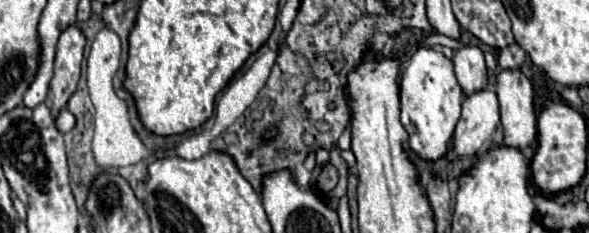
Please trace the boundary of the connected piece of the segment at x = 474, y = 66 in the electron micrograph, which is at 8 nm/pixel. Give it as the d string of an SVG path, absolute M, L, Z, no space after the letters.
M478 45L460 47L454 53L452 63L454 63L456 79L464 89L464 93L474 93L474 89L482 89L482 85L488 85L484 53Z

